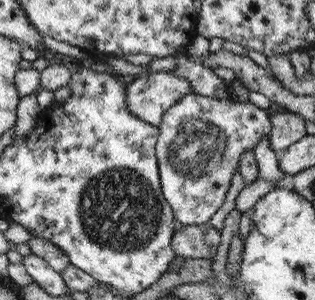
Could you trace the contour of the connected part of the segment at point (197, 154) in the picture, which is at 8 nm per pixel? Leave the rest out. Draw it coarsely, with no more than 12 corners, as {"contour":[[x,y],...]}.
{"contour":[[190,92],[156,157],[182,226],[223,206],[241,155],[272,126],[250,100]]}

